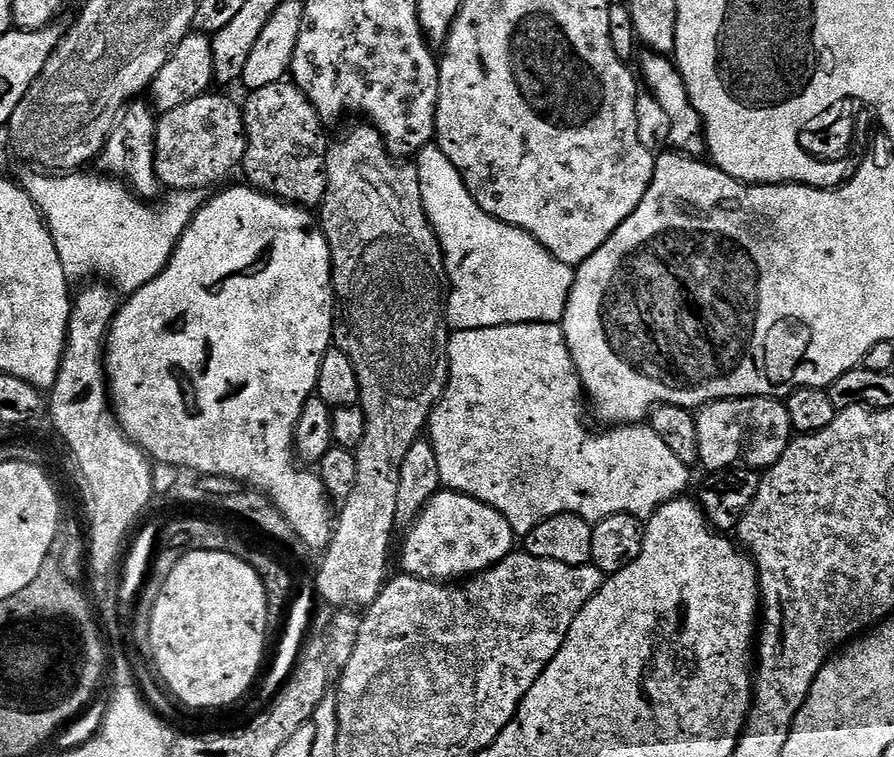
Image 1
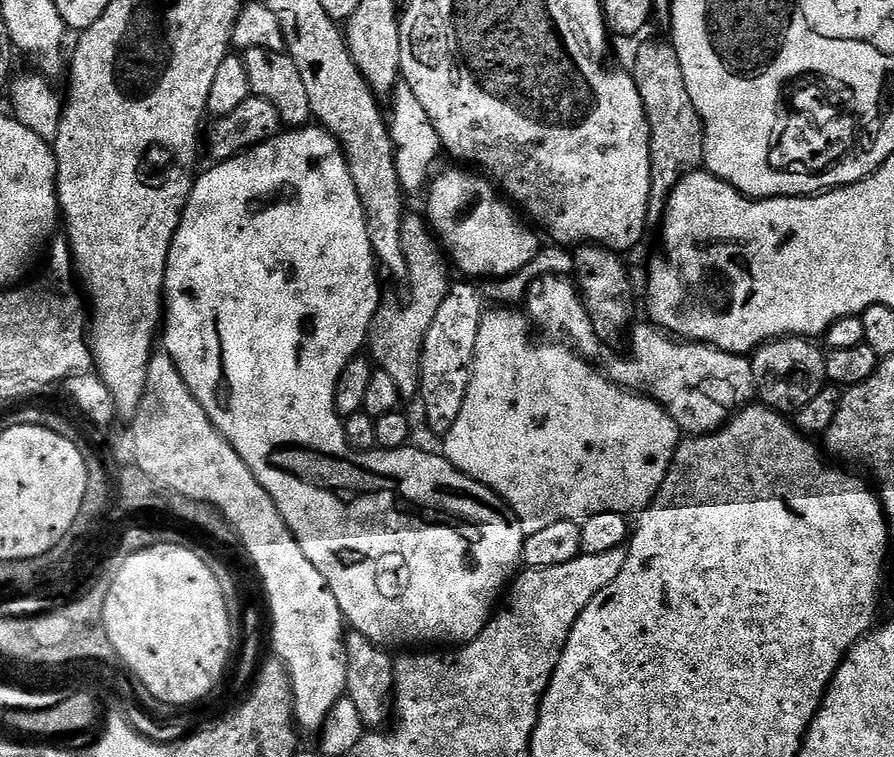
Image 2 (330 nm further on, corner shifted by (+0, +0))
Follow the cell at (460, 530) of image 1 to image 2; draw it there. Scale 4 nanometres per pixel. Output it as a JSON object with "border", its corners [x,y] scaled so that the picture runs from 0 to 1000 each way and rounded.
{"border":[[[359,166],[328,169],[314,173],[306,184],[276,197],[258,211],[247,211],[236,219],[238,222],[229,232],[218,234],[210,271],[206,273],[201,297],[190,325],[188,355],[183,363],[182,400],[186,403],[186,421],[181,428],[182,464],[191,470],[199,494],[204,494],[213,520],[221,526],[235,557],[245,568],[248,579],[253,579],[253,584],[262,589],[266,605],[275,610],[284,631],[289,631],[293,647],[302,653],[320,695],[338,721],[338,732],[342,732],[342,737],[351,742],[351,753],[356,753],[356,758],[365,764],[393,834],[414,843],[414,848],[431,859],[523,851],[535,843],[535,838],[539,838],[556,807],[562,783],[578,760],[586,738],[587,705],[579,684],[558,653],[513,624],[496,601],[482,602],[464,589],[435,597],[402,597],[389,588],[385,556],[376,542],[378,499],[383,489],[387,489],[389,480],[399,474],[411,456],[412,437],[427,392],[425,370],[421,366],[423,345],[416,334],[414,309],[409,304],[409,283],[405,277],[400,251],[396,251],[396,235],[391,235],[380,189]]]}

